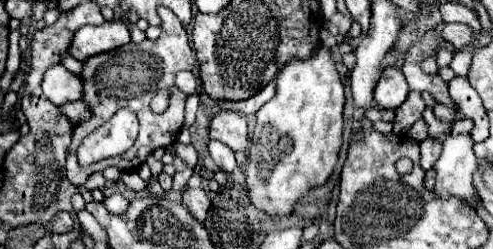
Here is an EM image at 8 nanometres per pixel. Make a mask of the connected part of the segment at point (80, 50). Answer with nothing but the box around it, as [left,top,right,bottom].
[70,20,130,62]

